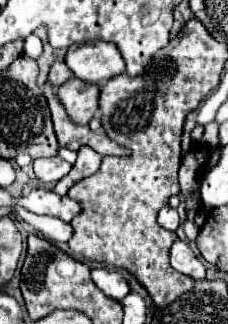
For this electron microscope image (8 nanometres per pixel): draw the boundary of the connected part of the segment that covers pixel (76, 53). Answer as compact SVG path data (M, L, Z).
M87 42L67 50L65 64L75 78L89 84L103 84L125 72L125 60L115 44Z

